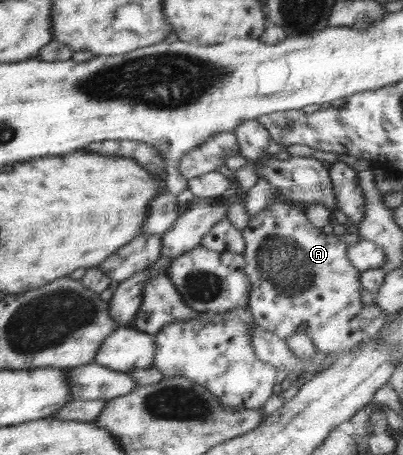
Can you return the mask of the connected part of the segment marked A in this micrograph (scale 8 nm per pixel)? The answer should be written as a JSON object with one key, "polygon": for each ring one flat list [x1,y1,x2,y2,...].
{"polygon":[[279,199,249,218,248,226,241,230,245,240,244,272,252,290,248,296,249,311,256,325,286,339,302,330,320,352,343,354,360,343,376,336,384,326,387,315,378,305,364,306,361,298,361,273,348,260,348,246,334,234,325,234,306,216,302,205]]}

